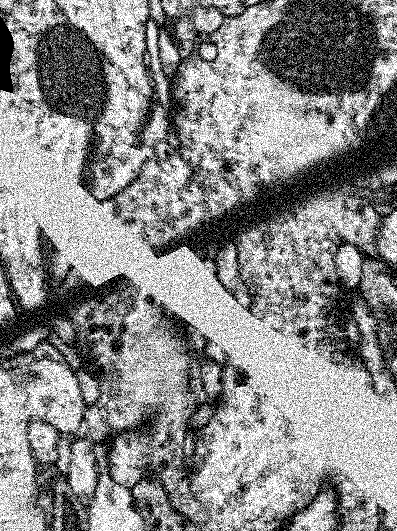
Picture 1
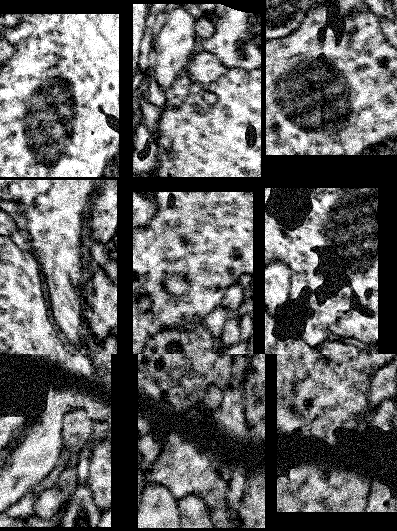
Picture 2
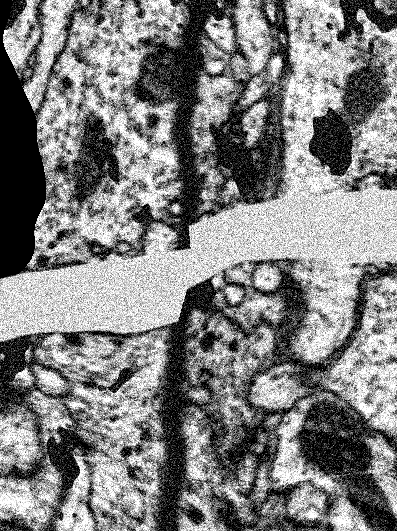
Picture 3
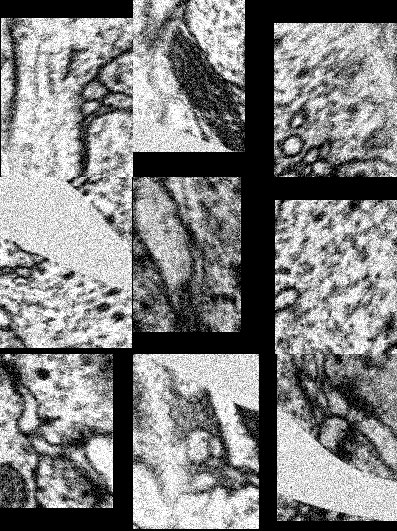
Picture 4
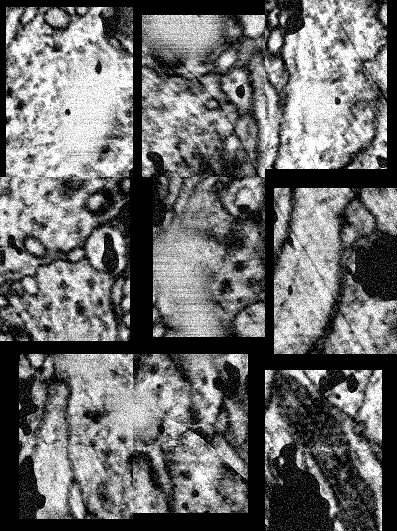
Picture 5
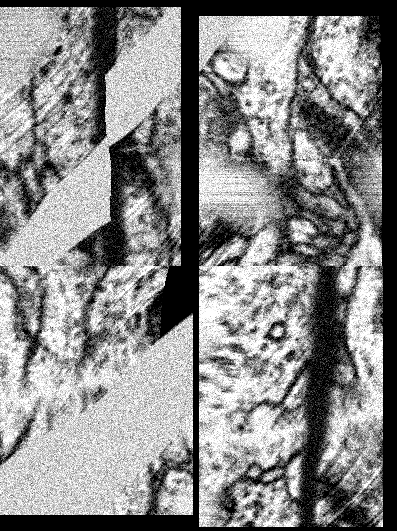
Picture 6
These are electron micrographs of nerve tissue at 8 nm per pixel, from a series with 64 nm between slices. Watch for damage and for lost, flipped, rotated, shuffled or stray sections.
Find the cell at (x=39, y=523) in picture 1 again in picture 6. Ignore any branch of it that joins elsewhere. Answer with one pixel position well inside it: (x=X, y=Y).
(x=299, y=229)

